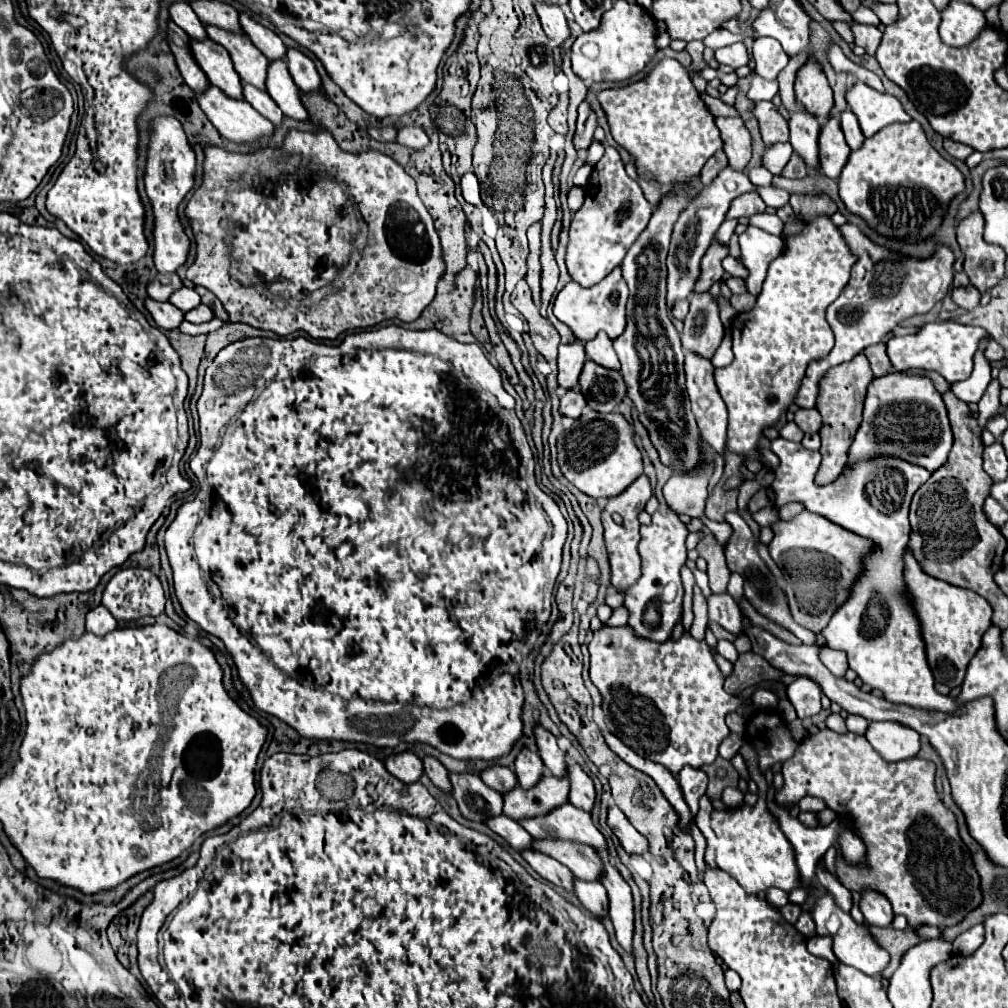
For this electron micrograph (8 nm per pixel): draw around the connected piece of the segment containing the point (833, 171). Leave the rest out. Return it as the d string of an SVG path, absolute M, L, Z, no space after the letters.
M829 117L827 123L821 127L819 135L819 157L823 161L823 173L833 181L839 179L847 159L851 155L849 145L845 143L845 135L839 127L839 119Z

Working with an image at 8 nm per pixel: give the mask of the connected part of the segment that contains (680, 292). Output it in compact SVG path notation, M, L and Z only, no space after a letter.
M727 167L725 171L721 171L717 175L717 179L709 187L705 187L689 203L689 207L679 217L679 223L675 223L675 231L673 231L673 237L671 237L671 249L669 249L669 257L667 257L667 269L669 269L669 275L667 275L667 309L669 309L669 317L675 325L675 329L679 333L683 333L683 321L673 317L673 303L679 301L679 299L687 299L693 293L695 283L699 281L699 275L701 275L701 259L703 259L707 247L711 245L717 229L725 221L725 213L727 213L731 201L735 197L739 197L741 193L747 193L747 191L755 191L755 185L749 181L749 177L741 171Z

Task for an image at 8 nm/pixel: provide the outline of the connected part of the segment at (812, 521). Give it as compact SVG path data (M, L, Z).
M803 511L791 521L777 521L771 529L775 537L769 543L769 553L787 581L785 593L789 611L795 623L819 633L827 627L835 609L851 597L853 585L863 575L863 561L877 551L877 545L865 537L853 535L841 525L835 525L827 517L809 511Z

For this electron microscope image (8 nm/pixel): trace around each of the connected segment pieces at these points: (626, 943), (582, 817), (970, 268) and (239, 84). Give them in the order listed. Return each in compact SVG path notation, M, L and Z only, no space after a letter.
M597 851L605 861L605 875L601 877L601 883L605 885L609 893L609 917L615 927L615 935L619 945L633 955L633 929L635 929L635 911L633 911L633 895L631 887L625 883L625 879L619 875L615 867L611 867L607 855L603 851Z
M569 803L567 807L559 807L559 811L551 811L551 815L519 823L525 827L525 831L533 835L533 839L567 839L607 851L607 839L595 827L591 815L579 811L577 807L571 807Z
M973 213L959 223L959 247L965 255L965 273L981 291L989 291L1005 277L1005 251L983 239L985 223L981 213Z
M191 39L191 51L199 67L211 81L211 85L219 87L225 95L231 95L231 99L243 99L243 81L239 79L231 63L231 57L221 45L217 45L211 39L205 41Z

